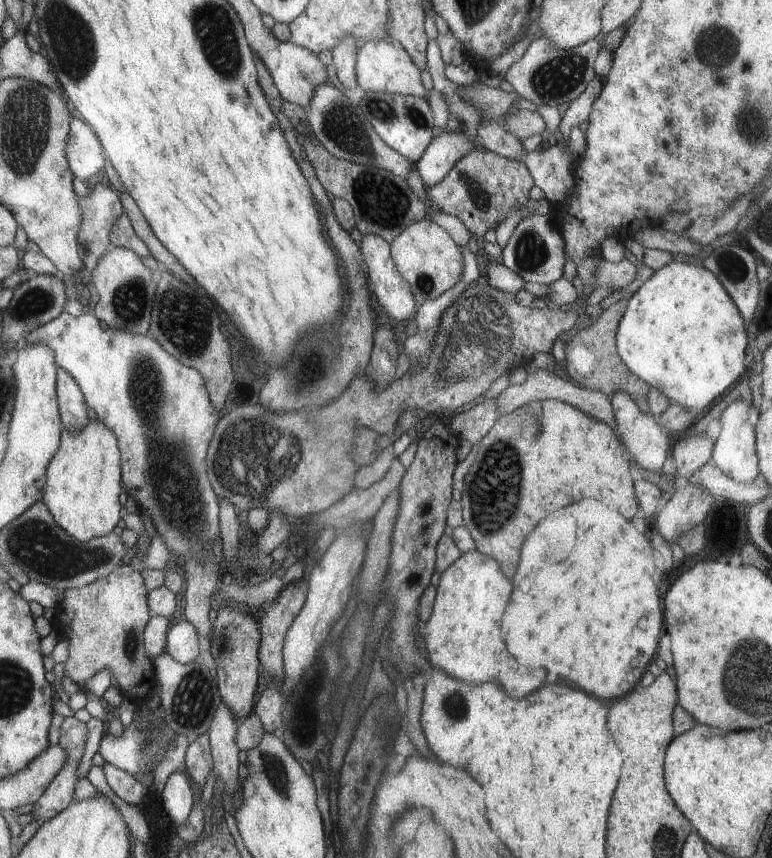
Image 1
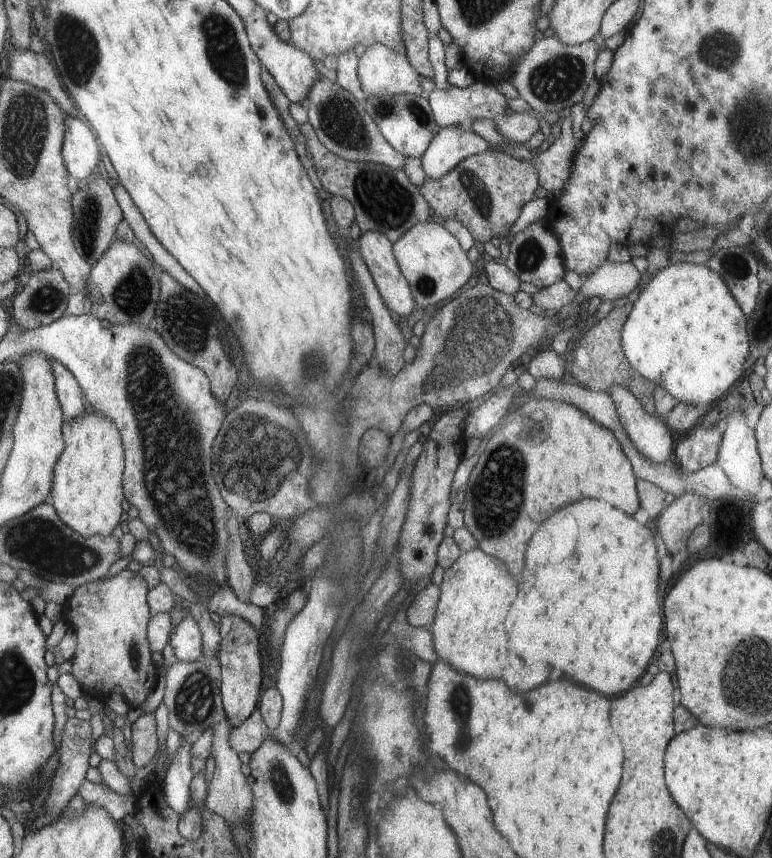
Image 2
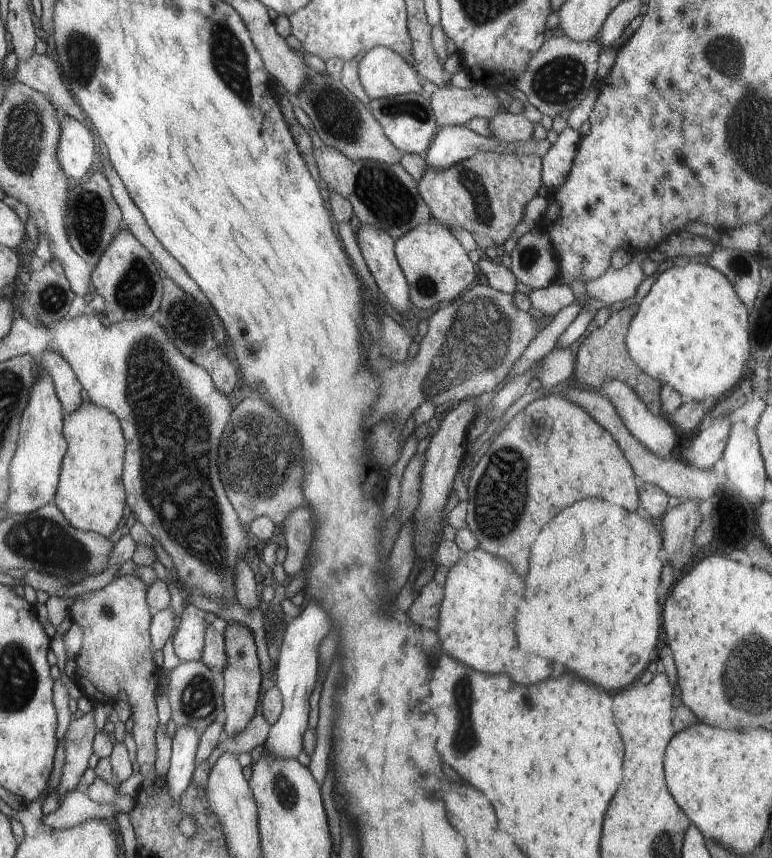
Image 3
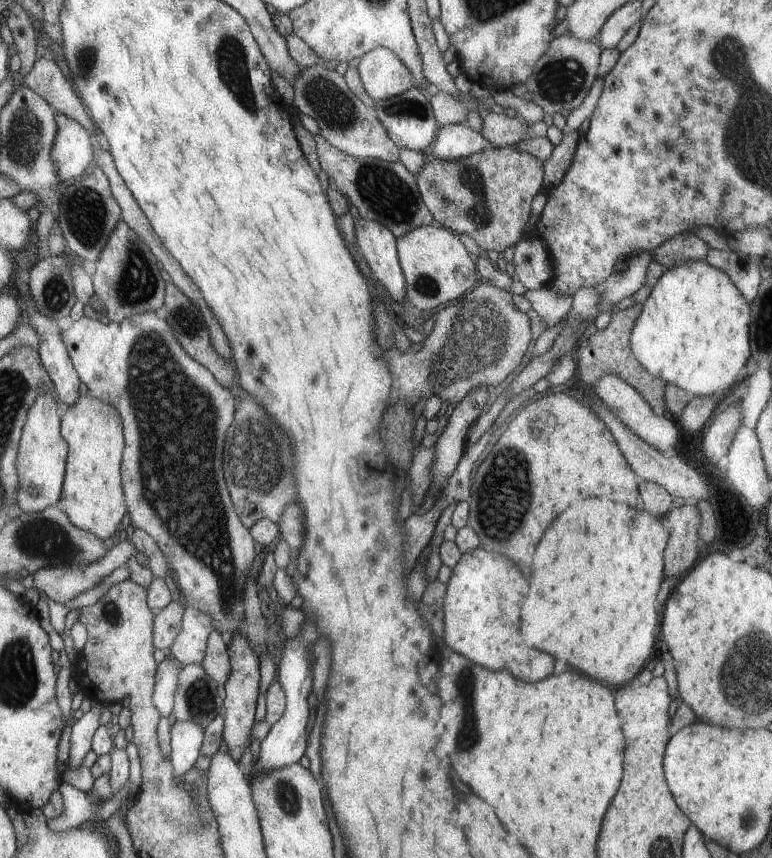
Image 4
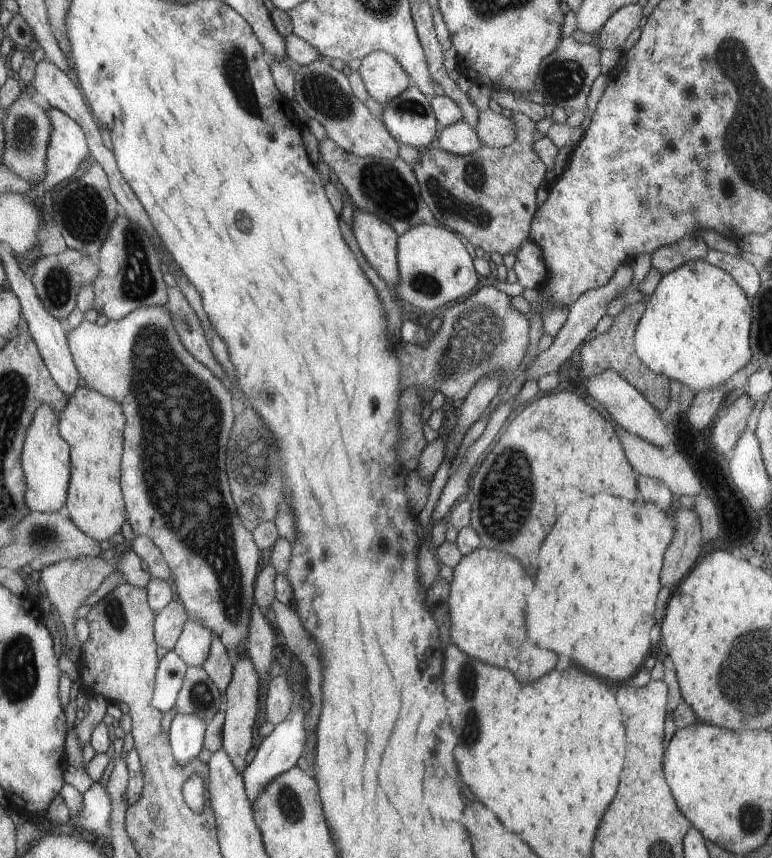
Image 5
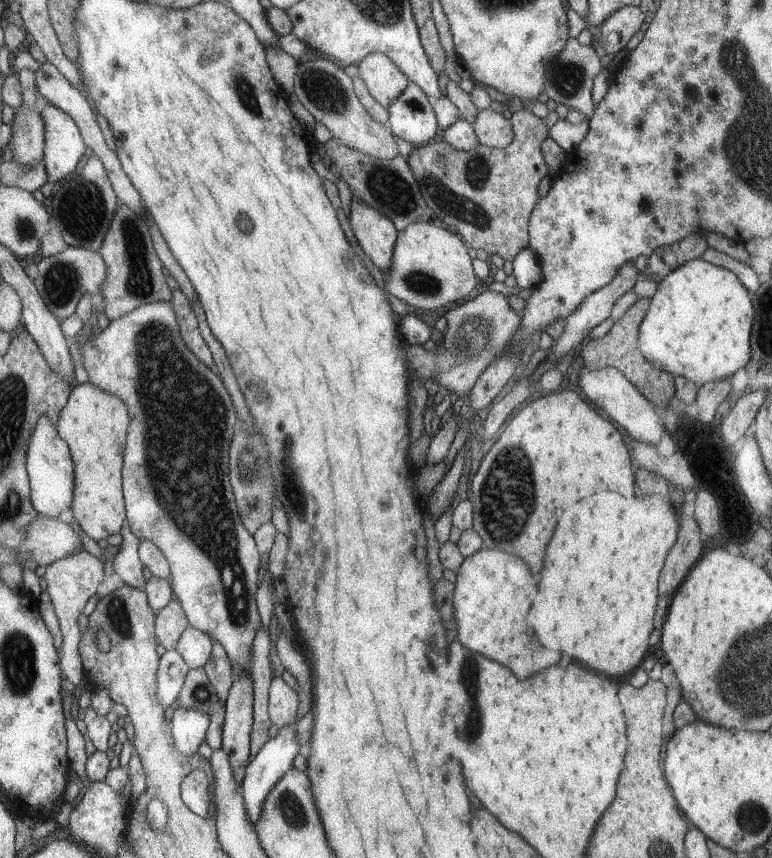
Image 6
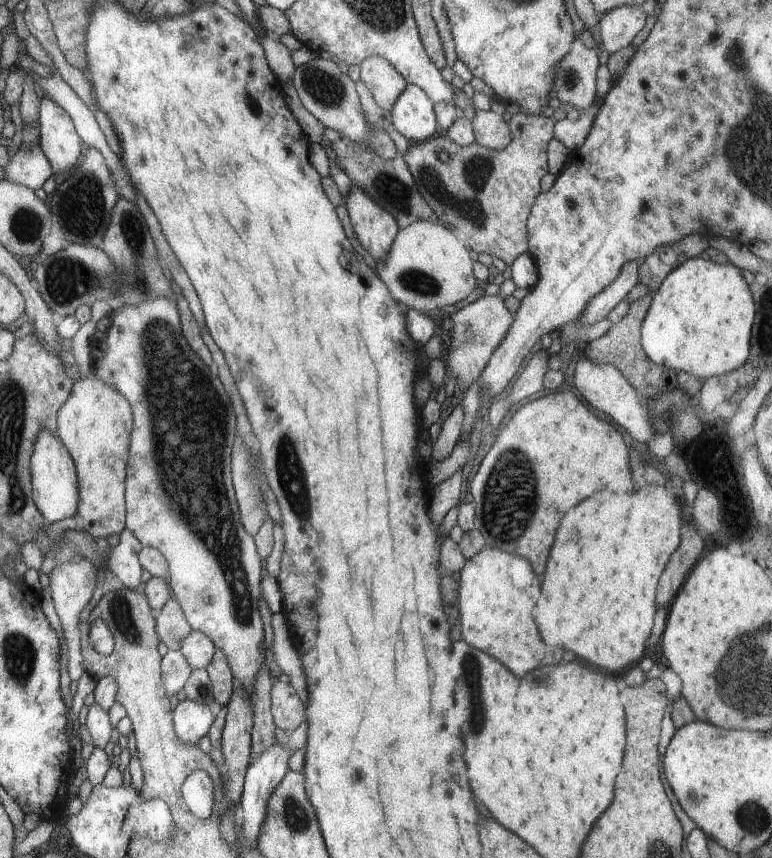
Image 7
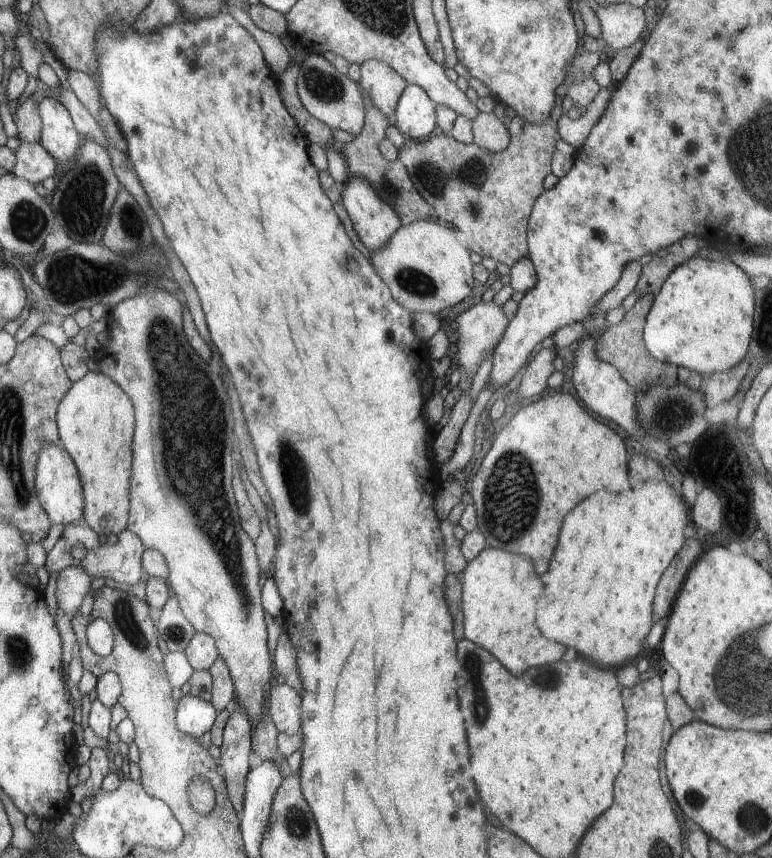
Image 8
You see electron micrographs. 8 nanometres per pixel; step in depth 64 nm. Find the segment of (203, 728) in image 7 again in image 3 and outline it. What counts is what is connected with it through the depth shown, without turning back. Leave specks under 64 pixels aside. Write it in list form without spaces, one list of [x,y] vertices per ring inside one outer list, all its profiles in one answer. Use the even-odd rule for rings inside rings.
[[[177,727],[174,731],[169,768],[165,774],[172,799],[178,799],[191,782],[198,738],[198,732],[191,727]]]

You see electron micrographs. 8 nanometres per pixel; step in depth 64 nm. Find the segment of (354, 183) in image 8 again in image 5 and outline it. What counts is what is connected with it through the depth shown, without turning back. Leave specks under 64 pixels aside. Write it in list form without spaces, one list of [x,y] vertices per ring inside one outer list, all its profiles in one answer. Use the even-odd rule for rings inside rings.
[[[356,209],[352,214],[351,228],[359,245],[360,251],[364,254],[367,262],[372,266],[371,273],[382,286],[393,288],[398,281],[397,263],[396,263],[396,238],[398,234],[384,223],[378,216],[364,211],[363,209]]]

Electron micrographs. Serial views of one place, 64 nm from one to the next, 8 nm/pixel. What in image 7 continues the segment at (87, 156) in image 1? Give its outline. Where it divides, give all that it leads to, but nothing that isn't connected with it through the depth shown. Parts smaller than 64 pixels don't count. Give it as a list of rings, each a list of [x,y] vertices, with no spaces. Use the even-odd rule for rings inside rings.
[[[43,96],[38,106],[37,126],[38,145],[50,162],[52,175],[68,170],[84,150],[71,117],[49,97]]]

